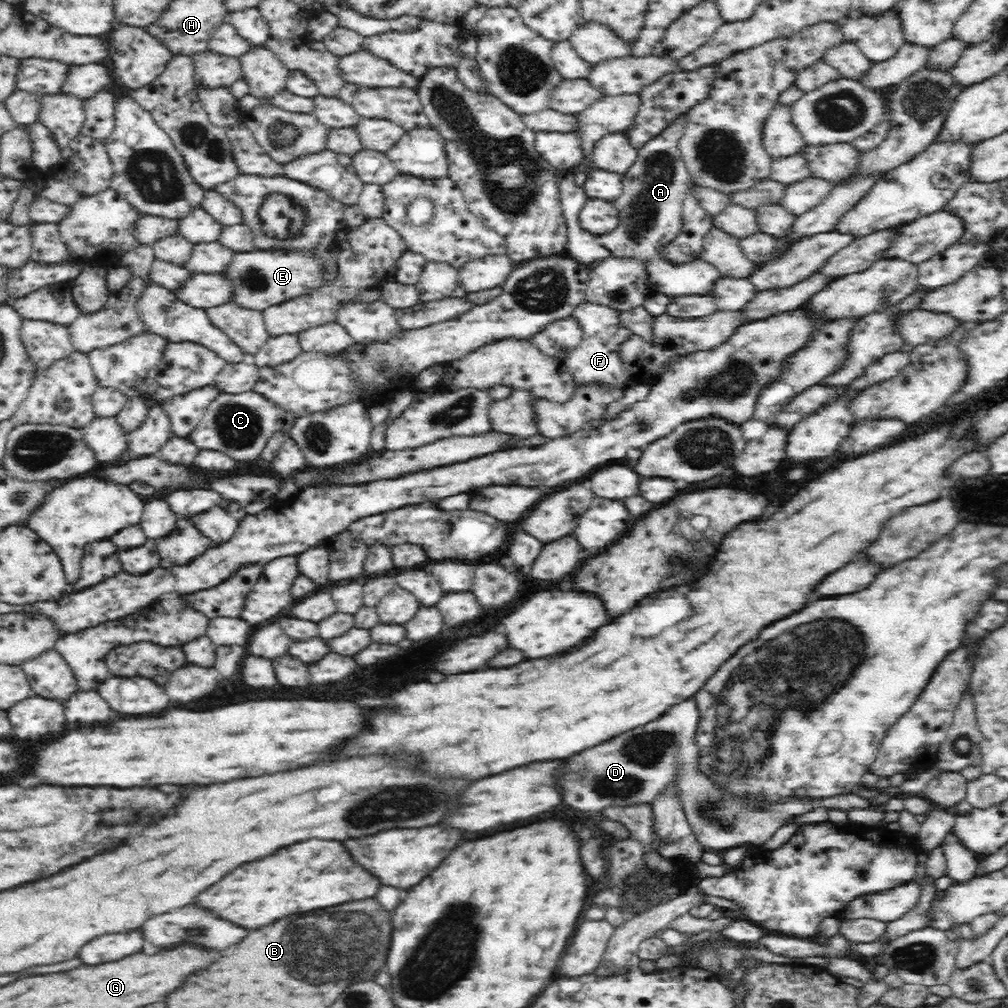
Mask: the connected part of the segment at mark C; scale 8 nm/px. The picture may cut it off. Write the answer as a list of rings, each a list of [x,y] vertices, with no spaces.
[[[256,390],[240,394],[221,392],[208,406],[202,422],[188,436],[200,450],[219,451],[236,460],[261,460],[270,438],[279,433],[288,435],[297,417]]]

